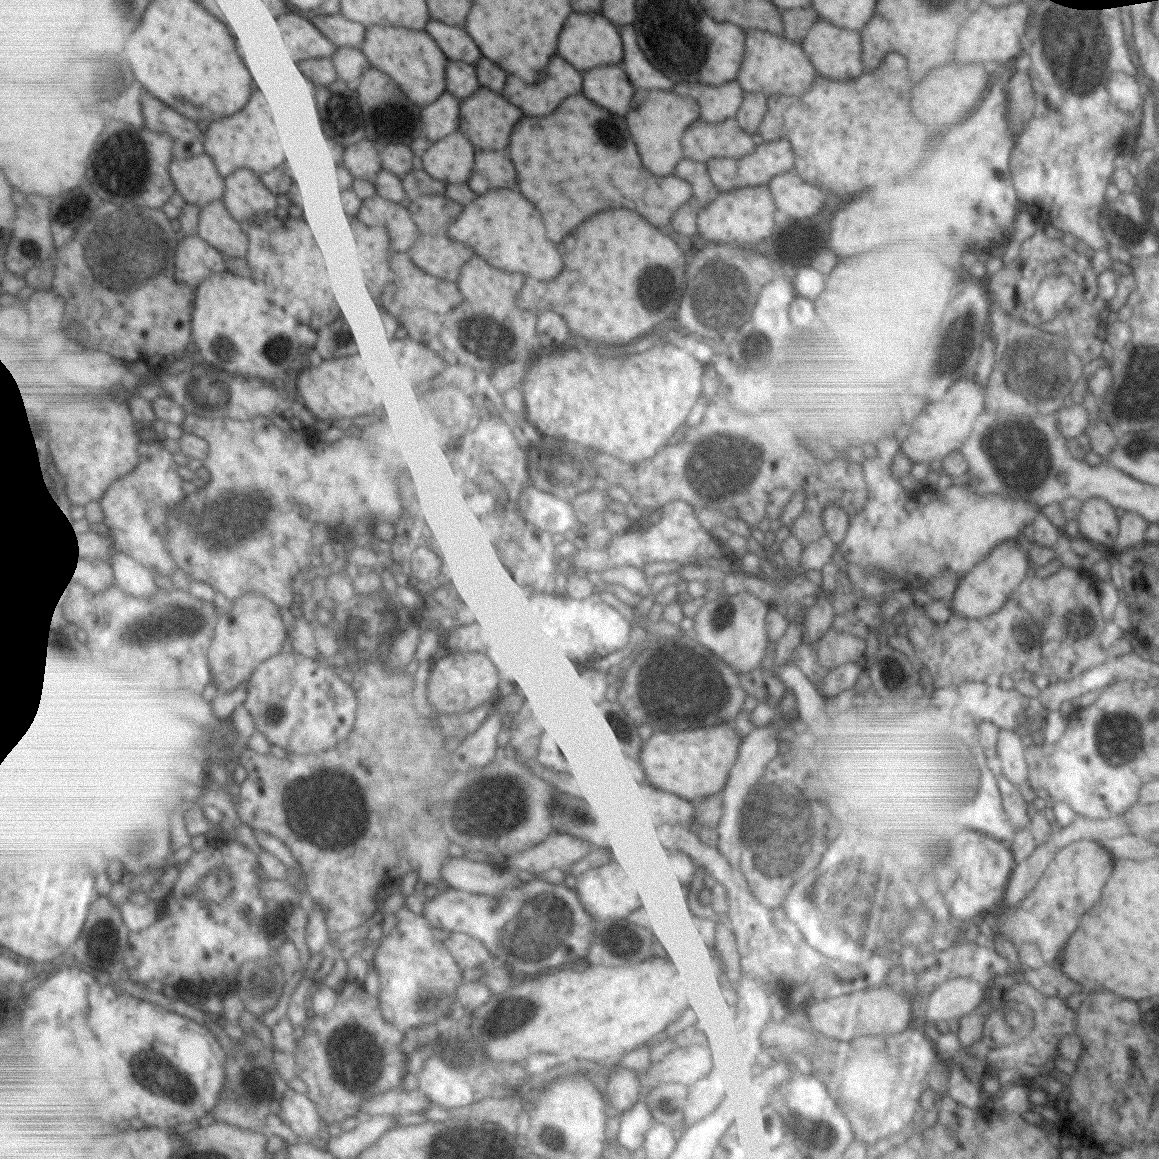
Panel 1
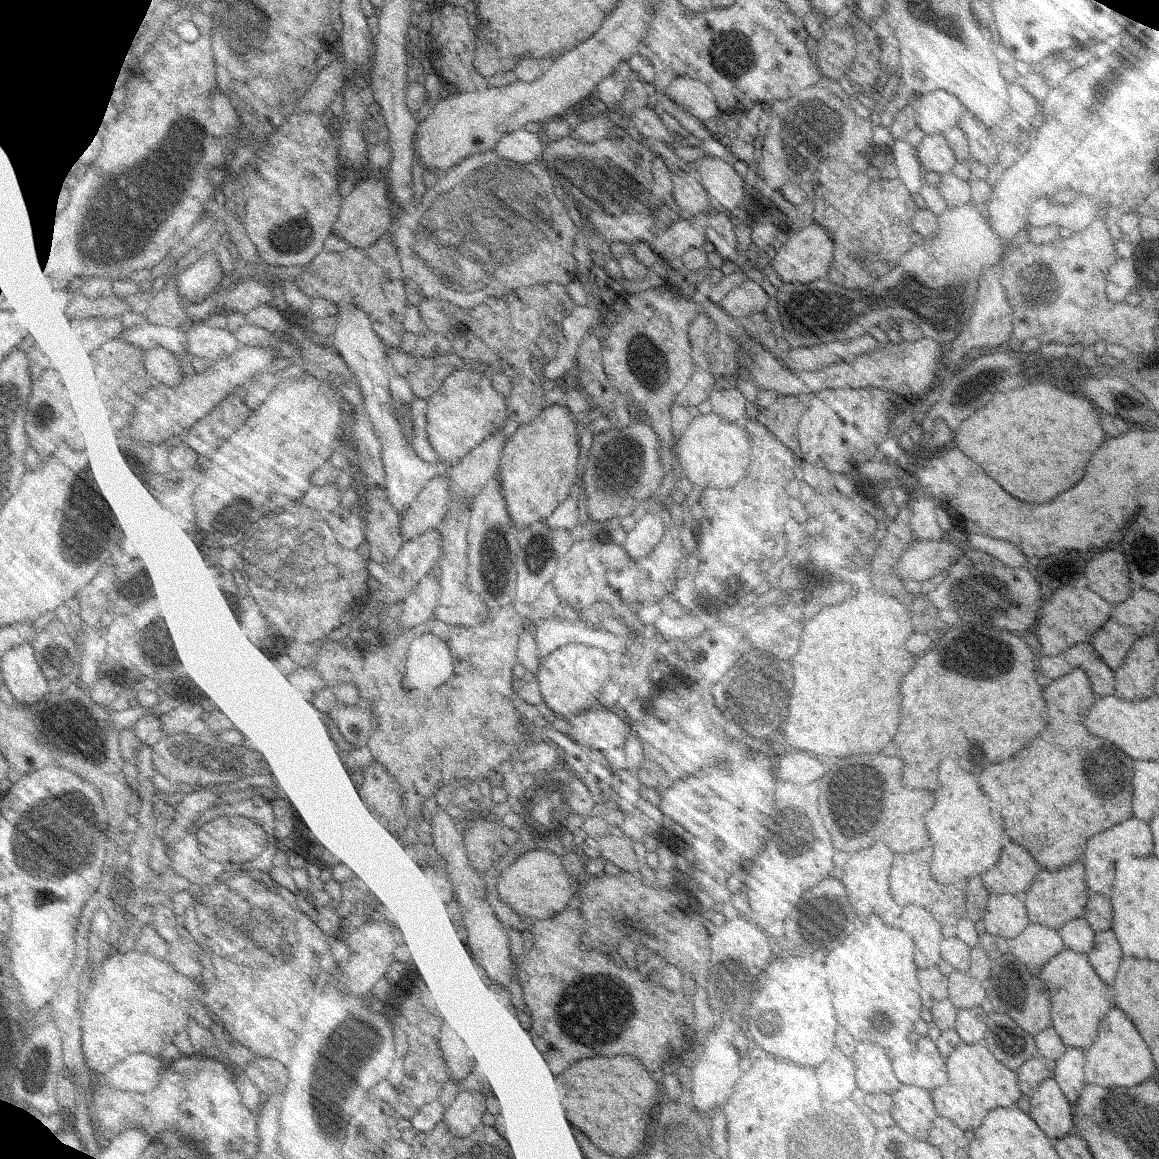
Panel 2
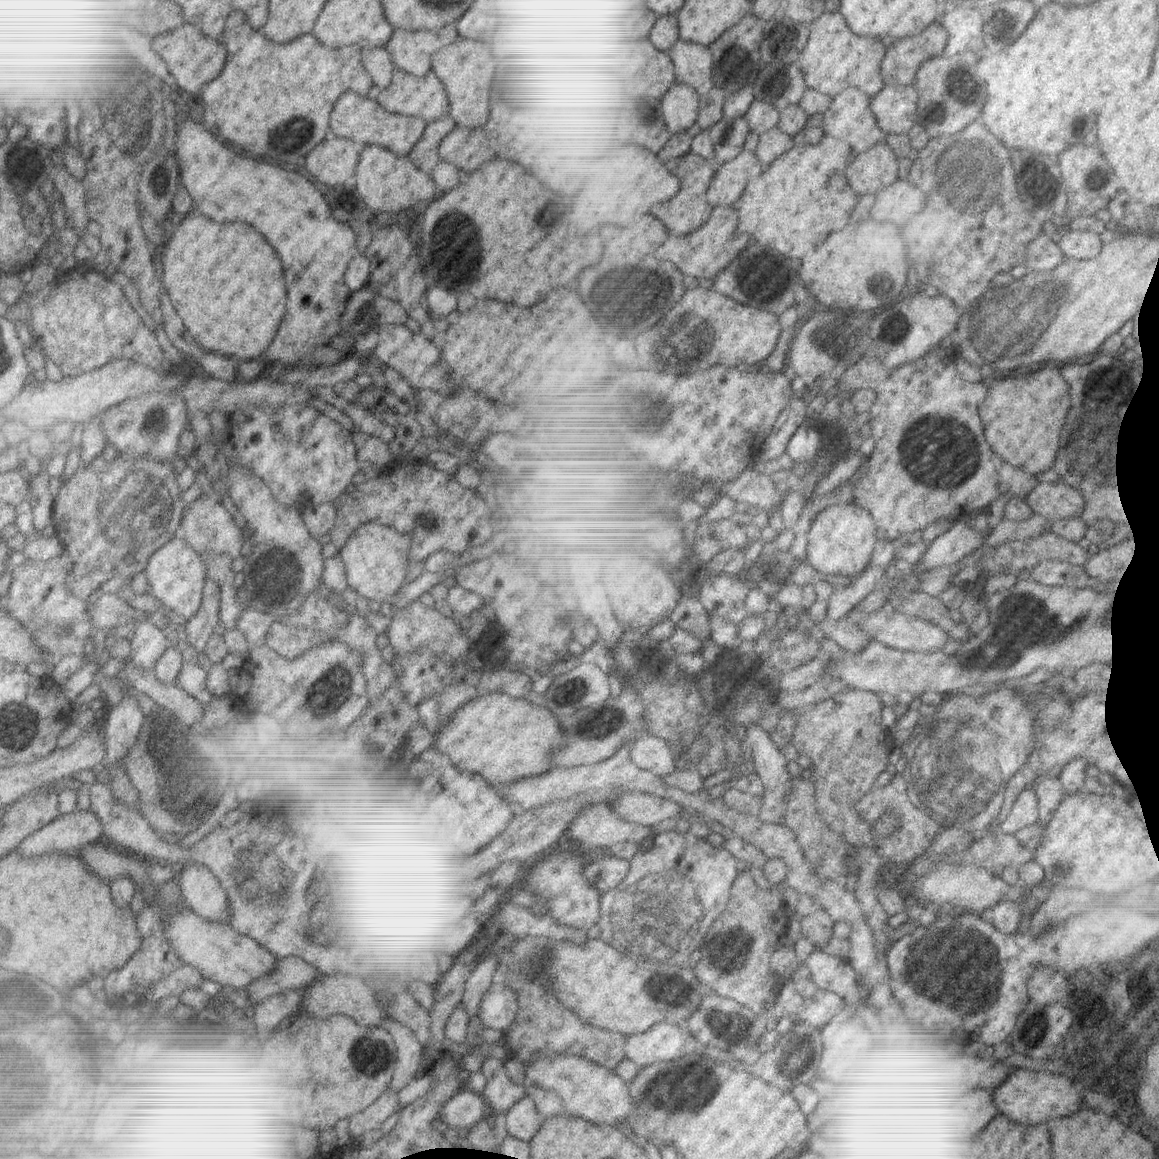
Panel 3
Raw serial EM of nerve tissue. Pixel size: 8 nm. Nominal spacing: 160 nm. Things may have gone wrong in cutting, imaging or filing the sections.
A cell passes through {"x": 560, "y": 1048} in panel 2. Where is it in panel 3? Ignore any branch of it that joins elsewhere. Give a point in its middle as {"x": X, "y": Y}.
{"x": 930, "y": 462}

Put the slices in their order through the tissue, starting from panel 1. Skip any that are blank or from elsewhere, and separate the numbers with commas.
1, 2, 3

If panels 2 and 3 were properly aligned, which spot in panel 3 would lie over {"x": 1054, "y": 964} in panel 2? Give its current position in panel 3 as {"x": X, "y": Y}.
{"x": 697, "y": 41}

